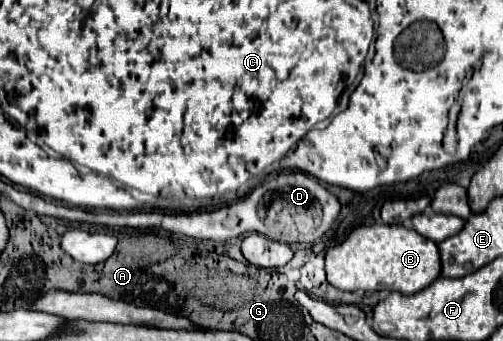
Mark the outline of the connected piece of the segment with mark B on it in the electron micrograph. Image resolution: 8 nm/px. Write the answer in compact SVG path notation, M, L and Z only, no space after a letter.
M371 224L353 228L341 244L329 248L325 270L329 284L339 290L397 290L401 294L417 294L439 278L441 262L437 244L415 230L400 224Z

